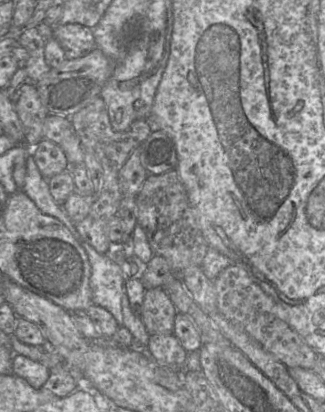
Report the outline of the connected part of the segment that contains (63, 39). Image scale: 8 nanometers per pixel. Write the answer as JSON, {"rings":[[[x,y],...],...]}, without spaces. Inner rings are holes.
{"rings":[[[58,24],[53,27],[53,38],[62,47],[67,60],[80,58],[96,48],[92,29],[81,24]]]}

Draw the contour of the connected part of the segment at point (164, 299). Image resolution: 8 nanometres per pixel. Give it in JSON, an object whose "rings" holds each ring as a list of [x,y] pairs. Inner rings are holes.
{"rings":[[[163,289],[146,290],[139,316],[150,335],[173,335],[177,313],[175,305]]]}

